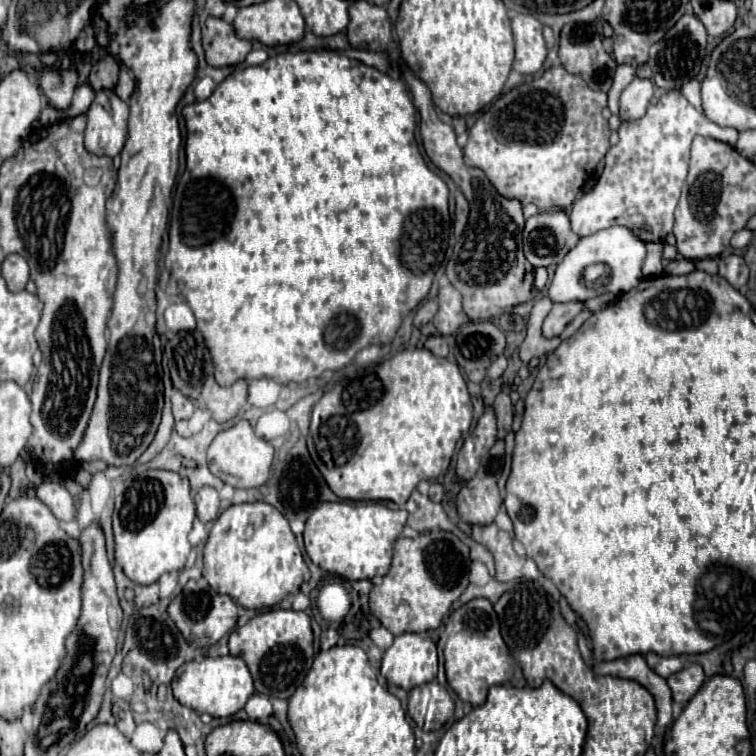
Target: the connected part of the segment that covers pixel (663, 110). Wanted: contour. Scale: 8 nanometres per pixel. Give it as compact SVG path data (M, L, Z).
M679 91L661 95L659 103L651 105L641 119L623 121L619 143L607 151L605 169L597 185L573 203L571 229L579 237L587 237L613 225L625 225L645 243L663 241L673 231L675 207L687 177L689 147L695 135L709 135L735 145L739 133L709 121Z

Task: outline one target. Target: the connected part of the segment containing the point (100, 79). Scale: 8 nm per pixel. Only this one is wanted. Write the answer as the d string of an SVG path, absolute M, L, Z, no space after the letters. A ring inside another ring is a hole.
M107 57L93 65L91 75L89 75L89 85L93 87L95 93L99 93L103 89L115 89L117 75L119 75L119 67L117 67L115 59Z

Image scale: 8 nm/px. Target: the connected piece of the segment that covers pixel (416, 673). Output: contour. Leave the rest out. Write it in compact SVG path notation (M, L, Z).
M427 632L424 633L403 633L397 635L393 645L383 653L383 665L381 665L381 675L397 685L403 687L405 691L429 683L437 677L438 655L436 644L431 640Z

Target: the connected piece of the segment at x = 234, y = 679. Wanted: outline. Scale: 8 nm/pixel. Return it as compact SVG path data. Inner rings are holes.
M233 655L189 661L177 671L177 677L173 679L175 699L197 713L209 713L211 717L231 717L233 713L245 707L247 699L253 693L255 693L255 687L247 665L243 663L243 659Z

